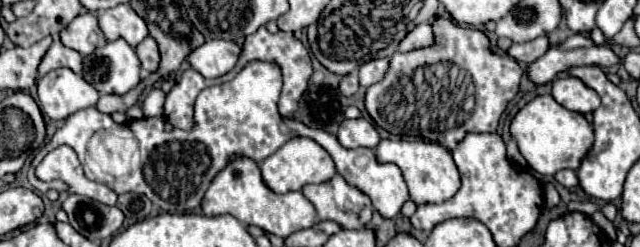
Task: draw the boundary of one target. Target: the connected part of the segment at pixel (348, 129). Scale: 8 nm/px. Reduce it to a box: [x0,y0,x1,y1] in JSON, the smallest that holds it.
[339,119,381,149]

